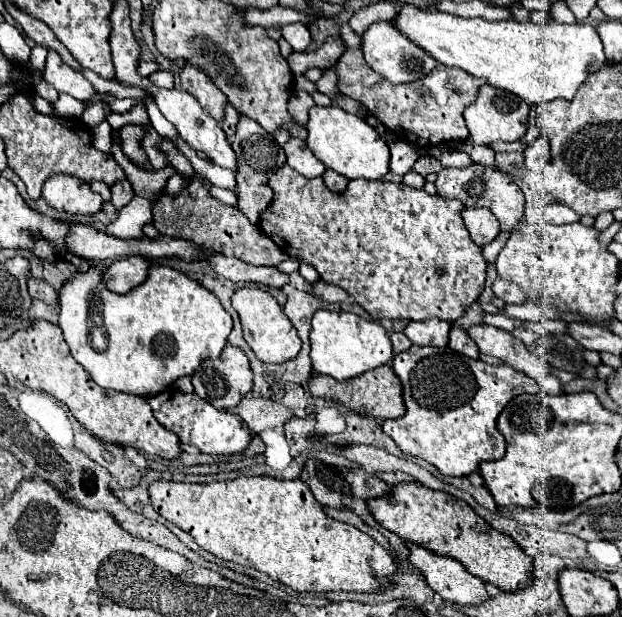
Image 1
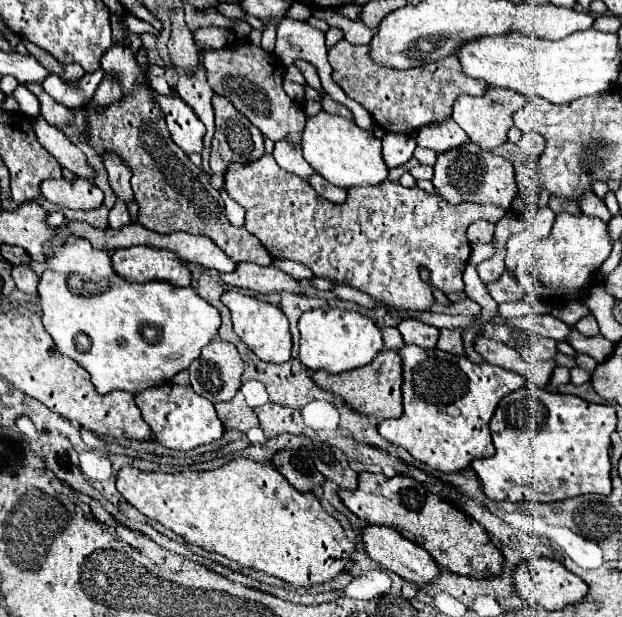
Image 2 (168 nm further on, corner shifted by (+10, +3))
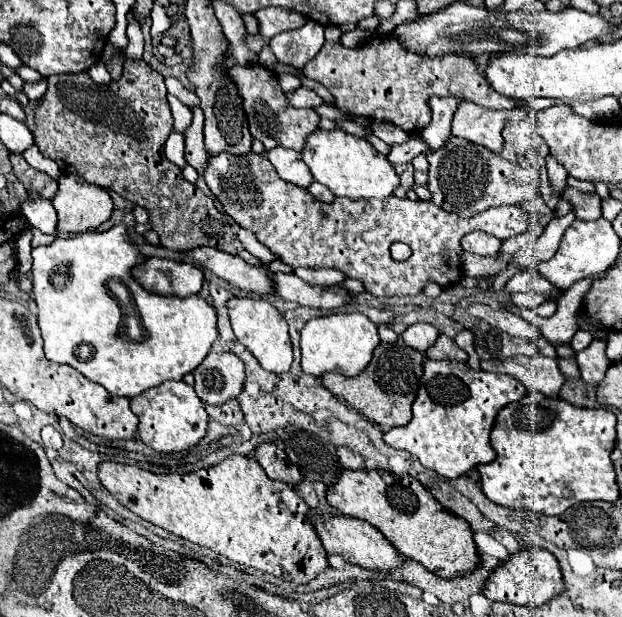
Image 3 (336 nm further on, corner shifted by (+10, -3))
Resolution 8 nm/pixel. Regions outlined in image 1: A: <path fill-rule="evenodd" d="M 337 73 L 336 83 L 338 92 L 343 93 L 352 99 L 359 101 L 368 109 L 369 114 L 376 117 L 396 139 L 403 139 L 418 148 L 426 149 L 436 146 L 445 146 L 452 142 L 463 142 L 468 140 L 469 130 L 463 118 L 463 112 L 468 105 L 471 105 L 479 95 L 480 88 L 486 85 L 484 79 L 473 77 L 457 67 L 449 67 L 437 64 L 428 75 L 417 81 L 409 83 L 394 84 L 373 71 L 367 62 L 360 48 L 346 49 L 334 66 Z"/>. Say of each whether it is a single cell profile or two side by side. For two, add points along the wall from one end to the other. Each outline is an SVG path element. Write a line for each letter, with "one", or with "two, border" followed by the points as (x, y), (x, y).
A: one

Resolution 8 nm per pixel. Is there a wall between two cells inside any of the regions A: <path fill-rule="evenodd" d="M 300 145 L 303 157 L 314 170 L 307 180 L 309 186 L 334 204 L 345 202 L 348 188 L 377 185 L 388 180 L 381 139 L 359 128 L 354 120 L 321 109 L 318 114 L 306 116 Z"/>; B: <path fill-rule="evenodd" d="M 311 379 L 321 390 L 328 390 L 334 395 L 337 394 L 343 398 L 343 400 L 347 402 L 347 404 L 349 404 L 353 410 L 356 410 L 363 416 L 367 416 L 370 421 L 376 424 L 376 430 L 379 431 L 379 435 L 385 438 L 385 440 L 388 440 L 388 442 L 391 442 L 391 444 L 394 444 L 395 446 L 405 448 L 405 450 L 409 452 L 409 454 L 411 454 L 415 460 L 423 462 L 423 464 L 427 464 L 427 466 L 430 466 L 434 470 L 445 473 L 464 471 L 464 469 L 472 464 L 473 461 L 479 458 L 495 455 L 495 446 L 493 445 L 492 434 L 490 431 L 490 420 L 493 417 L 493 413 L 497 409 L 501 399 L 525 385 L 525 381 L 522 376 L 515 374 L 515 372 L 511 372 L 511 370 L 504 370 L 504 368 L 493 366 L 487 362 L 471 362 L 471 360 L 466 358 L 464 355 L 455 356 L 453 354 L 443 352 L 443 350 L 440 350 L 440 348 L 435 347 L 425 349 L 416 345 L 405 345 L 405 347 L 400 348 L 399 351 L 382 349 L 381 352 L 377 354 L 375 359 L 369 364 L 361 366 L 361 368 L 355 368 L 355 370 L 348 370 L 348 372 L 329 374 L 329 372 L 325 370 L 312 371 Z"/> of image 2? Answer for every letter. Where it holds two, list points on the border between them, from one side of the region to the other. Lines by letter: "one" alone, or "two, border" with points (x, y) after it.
A: two, border (314, 173), (320, 173), (334, 185), (343, 187), (346, 190)
B: two, border (398, 351), (402, 370), (402, 412), (395, 418), (383, 419), (376, 424)

